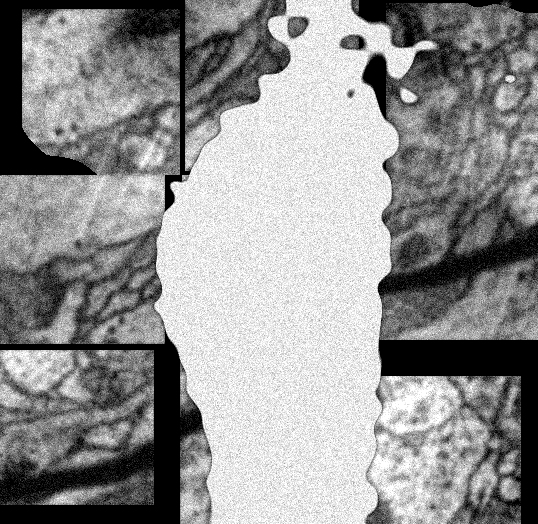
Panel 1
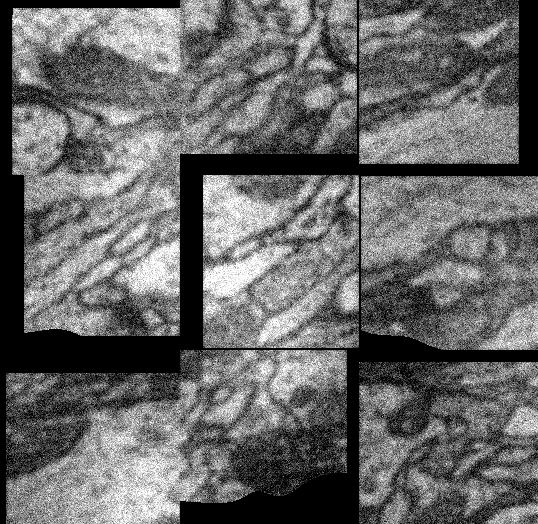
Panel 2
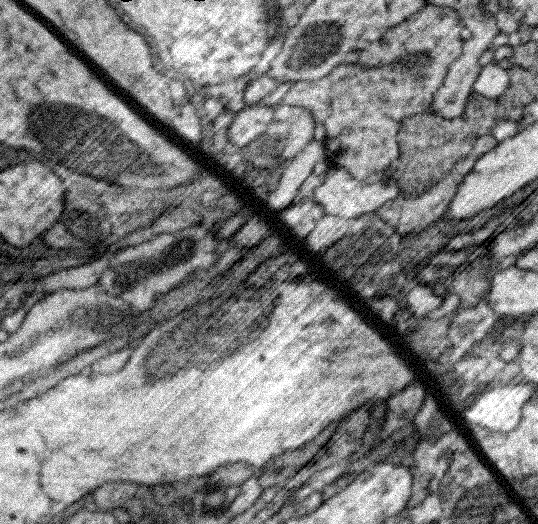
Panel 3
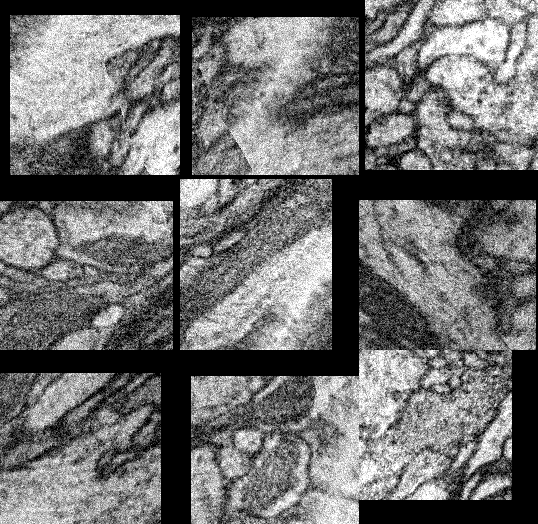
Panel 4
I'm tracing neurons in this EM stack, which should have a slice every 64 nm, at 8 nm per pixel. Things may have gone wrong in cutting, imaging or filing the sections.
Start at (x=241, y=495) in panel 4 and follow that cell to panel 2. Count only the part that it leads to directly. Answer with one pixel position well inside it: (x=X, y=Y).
(x=294, y=12)

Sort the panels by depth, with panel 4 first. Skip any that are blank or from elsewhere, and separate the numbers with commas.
4, 1, 3, 2

